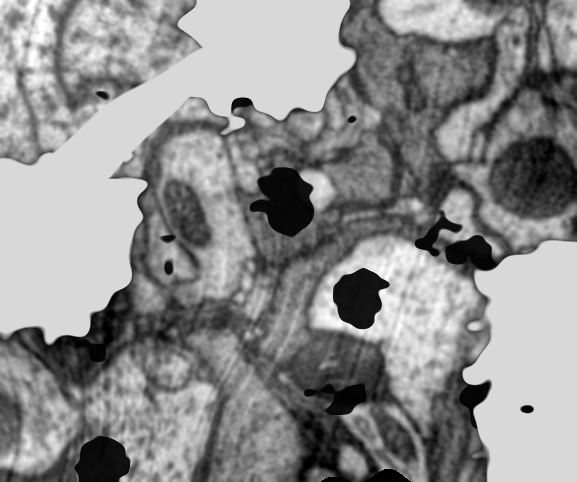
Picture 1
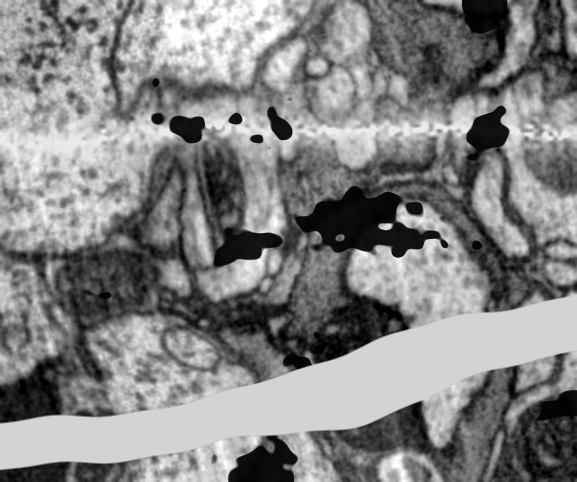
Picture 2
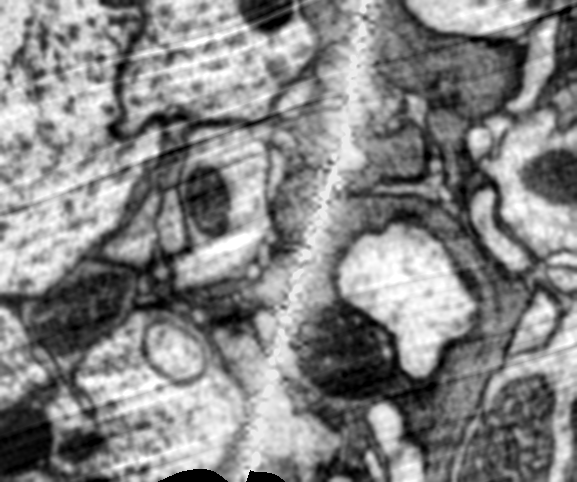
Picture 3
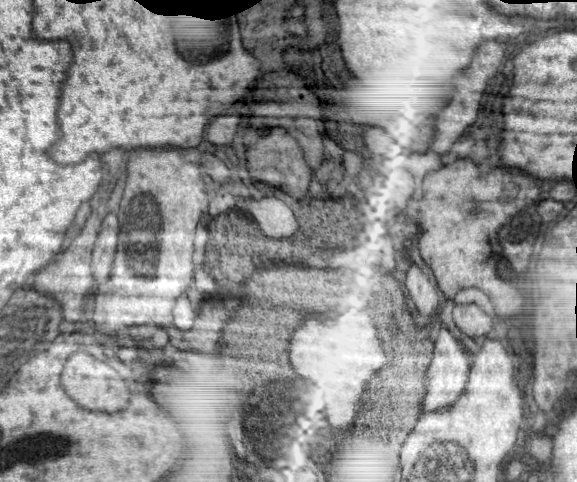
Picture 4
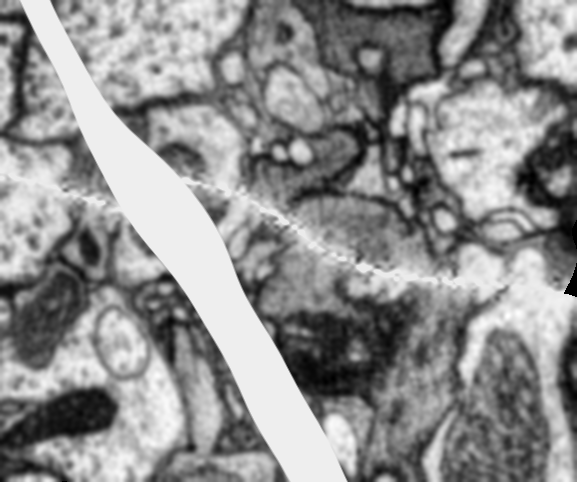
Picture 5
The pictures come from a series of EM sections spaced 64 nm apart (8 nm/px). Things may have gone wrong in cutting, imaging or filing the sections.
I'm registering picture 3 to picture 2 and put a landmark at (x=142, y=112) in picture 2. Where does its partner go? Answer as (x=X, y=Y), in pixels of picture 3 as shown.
(x=151, y=131)

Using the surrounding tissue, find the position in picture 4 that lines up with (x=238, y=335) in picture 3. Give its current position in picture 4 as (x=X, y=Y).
(x=166, y=374)

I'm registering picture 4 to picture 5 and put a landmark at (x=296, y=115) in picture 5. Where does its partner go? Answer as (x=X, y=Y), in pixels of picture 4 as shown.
(x=278, y=180)

